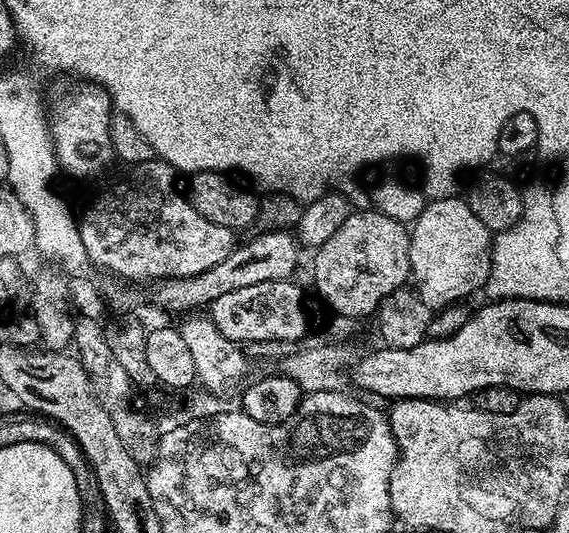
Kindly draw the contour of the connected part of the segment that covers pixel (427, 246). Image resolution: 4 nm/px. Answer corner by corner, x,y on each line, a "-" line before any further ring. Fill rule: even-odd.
450,196
447,198
435,198
432,199
422,210
422,214
411,223
411,229
409,230
409,269
411,271
412,281
415,283
415,289
418,294
421,295
423,304
427,304
430,311
436,312
444,307
452,306
460,303
461,298
468,296
472,290
477,290
486,285
489,281
489,256
491,253
491,231
484,226
483,221
479,220
478,216
475,216
474,212
471,212
471,208
468,207
466,199
461,196

